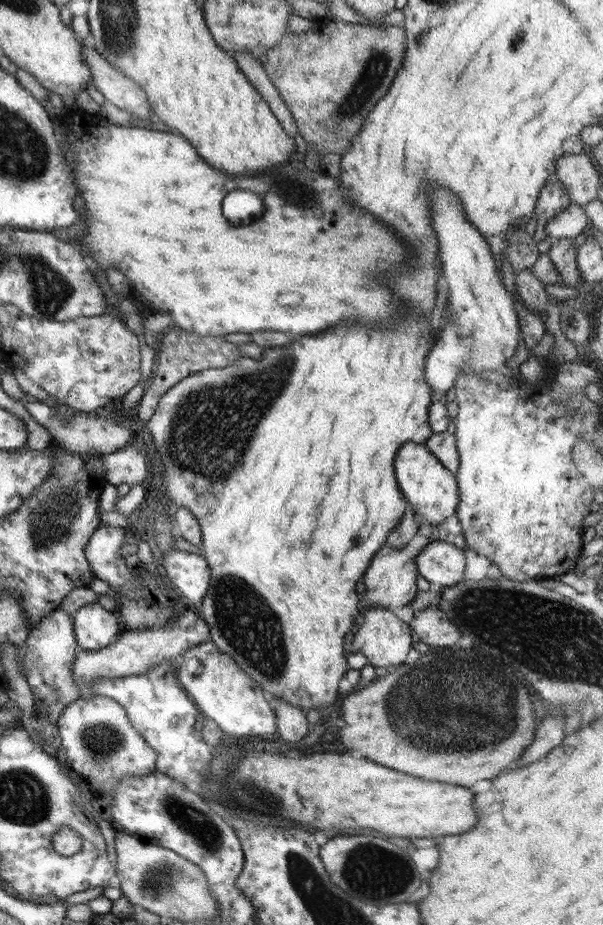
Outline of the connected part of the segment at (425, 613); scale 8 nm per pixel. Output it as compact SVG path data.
M432 604L422 611L416 610L408 625L412 632L418 634L419 640L431 648L452 646L462 638L456 623L452 623L438 605Z

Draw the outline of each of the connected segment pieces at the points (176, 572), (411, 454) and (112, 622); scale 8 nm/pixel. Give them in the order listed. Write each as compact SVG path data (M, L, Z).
M174 548L163 554L159 571L193 603L200 602L210 588L210 567L203 555Z
M404 443L398 449L393 465L398 487L416 514L433 525L442 524L448 516L456 514L459 492L455 474L438 461L436 456L430 454L430 449L425 444Z
M100 603L86 604L72 617L76 642L86 650L95 651L106 648L118 640L120 619L114 611L106 610Z

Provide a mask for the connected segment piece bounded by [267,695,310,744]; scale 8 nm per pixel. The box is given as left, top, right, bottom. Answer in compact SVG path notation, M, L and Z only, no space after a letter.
M267 696L270 707L276 715L276 727L282 740L286 742L300 742L310 731L310 725L306 718L306 710L302 712L298 706L292 706L288 702L280 702L278 696Z

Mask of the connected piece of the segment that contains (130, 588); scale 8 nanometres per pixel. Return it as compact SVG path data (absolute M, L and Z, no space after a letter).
M102 523L84 548L92 573L130 598L150 598L144 579L138 579L120 555L125 540L124 527Z

